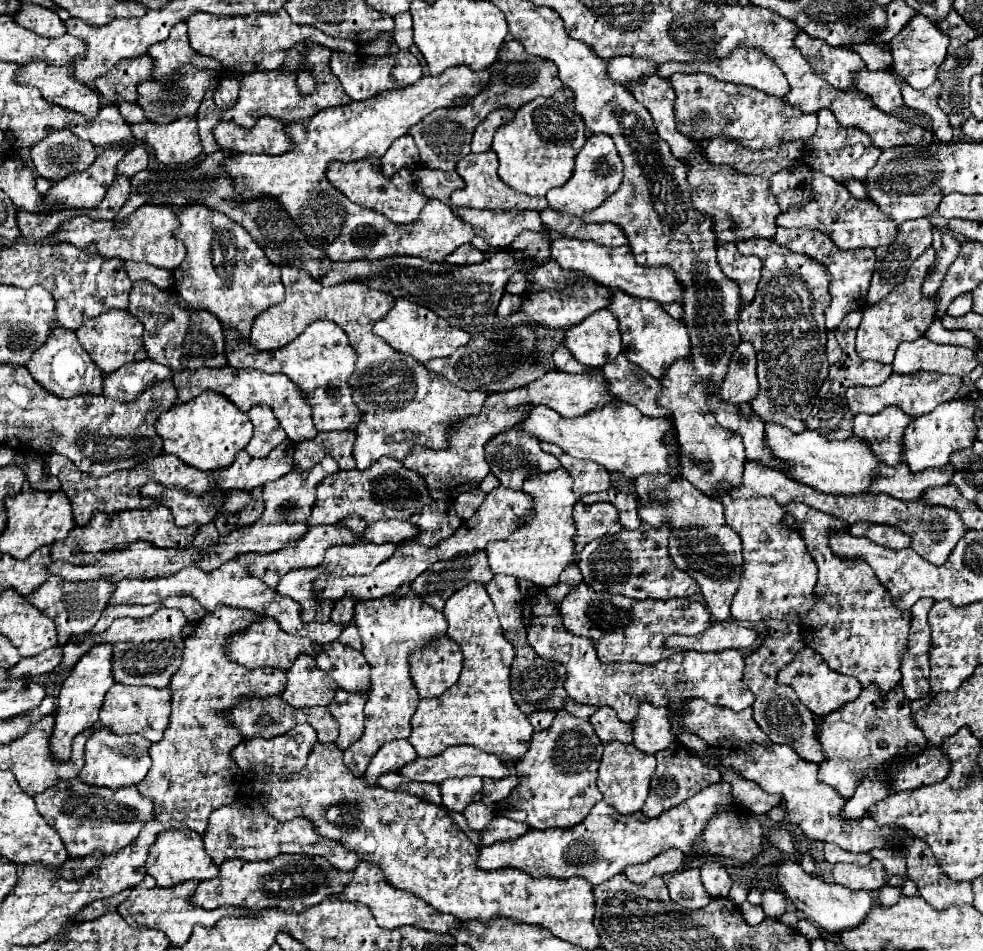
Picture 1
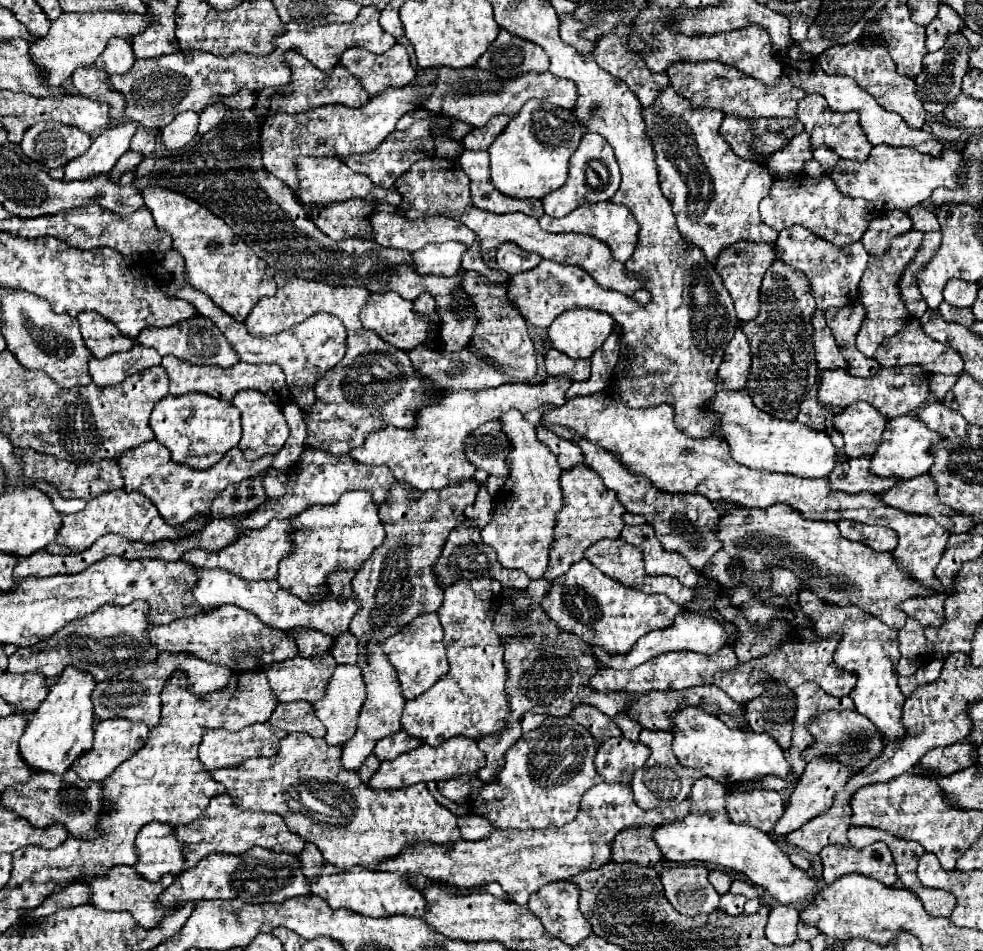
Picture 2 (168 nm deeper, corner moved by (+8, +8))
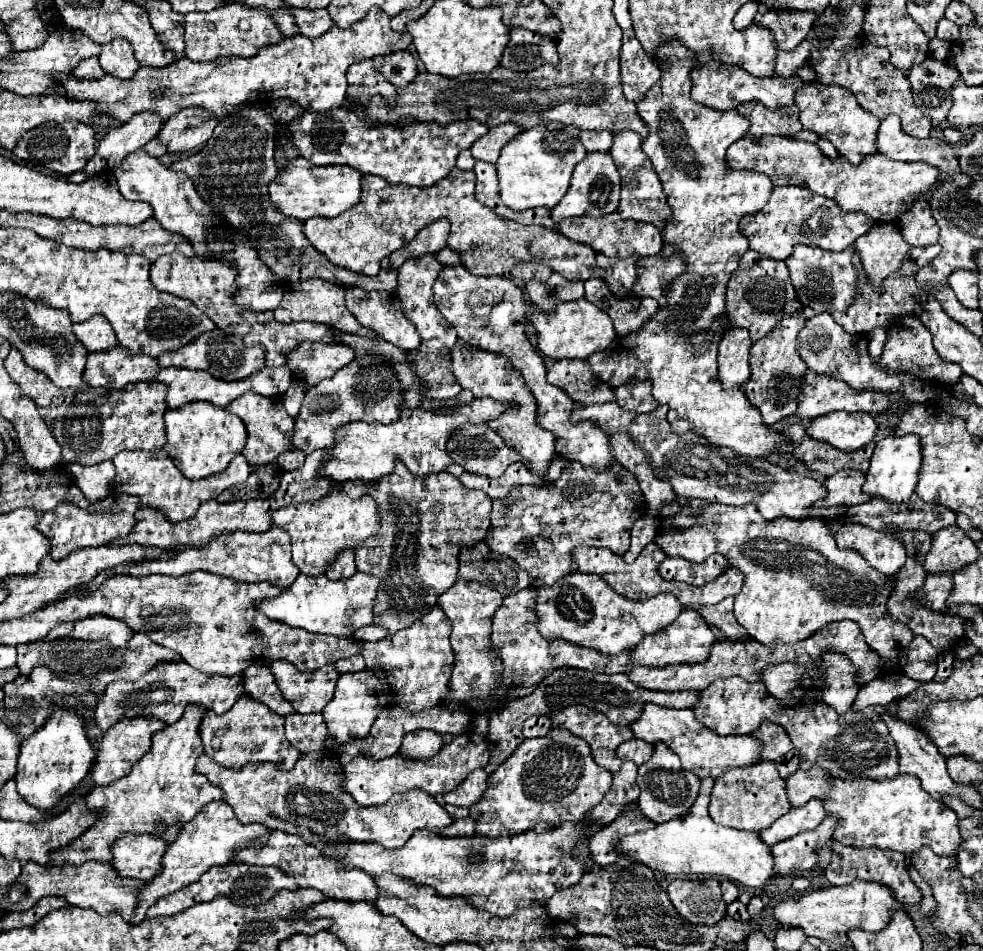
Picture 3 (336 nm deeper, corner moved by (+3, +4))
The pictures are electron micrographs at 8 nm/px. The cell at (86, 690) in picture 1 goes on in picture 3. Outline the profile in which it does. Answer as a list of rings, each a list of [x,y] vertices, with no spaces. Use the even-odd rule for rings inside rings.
[[[55,708],[51,720],[47,720],[47,724],[39,732],[35,732],[31,740],[21,742],[19,770],[15,776],[17,792],[37,810],[49,812],[63,796],[67,796],[81,784],[81,780],[89,774],[93,762],[95,750],[85,736],[85,726],[79,714],[75,710]]]

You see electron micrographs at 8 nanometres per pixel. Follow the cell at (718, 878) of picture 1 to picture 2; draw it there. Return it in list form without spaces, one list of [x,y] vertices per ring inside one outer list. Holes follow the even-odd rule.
[[[710,870],[708,880],[710,880],[710,884],[712,884],[720,894],[726,894],[728,888],[730,888],[730,884],[732,884],[730,874],[728,874],[728,872],[722,872],[722,870]]]

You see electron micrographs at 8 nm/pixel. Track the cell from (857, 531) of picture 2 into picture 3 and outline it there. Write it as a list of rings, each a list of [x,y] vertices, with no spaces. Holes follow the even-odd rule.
[[[843,524],[835,534],[835,540],[839,548],[859,552],[871,568],[885,576],[899,572],[907,560],[903,540],[871,528],[859,528],[859,524]]]

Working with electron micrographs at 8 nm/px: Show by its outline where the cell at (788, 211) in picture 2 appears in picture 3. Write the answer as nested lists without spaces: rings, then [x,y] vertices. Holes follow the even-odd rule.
[[[783,186],[773,188],[769,202],[759,212],[741,218],[739,232],[749,240],[751,250],[773,260],[787,260],[795,244],[841,252],[853,246],[855,240],[871,228],[871,224],[873,220],[863,212],[843,212],[835,200],[819,196],[801,186]]]

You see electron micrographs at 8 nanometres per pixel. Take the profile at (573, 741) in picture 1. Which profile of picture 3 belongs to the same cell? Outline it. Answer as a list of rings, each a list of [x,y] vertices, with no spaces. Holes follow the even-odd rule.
[[[551,730],[545,738],[523,740],[523,744],[503,762],[487,780],[487,792],[481,802],[469,808],[469,818],[475,822],[475,834],[485,838],[501,838],[521,834],[533,828],[539,822],[545,822],[551,828],[561,826],[563,822],[579,822],[587,810],[595,808],[611,786],[611,774],[605,768],[599,768],[593,762],[591,750],[585,740],[571,736],[563,730]]]

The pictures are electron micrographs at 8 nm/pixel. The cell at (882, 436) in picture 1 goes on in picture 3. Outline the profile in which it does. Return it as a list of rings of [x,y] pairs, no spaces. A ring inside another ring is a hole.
[[[843,410],[817,416],[807,426],[807,434],[813,440],[827,442],[843,452],[859,450],[865,444],[873,442],[875,432],[877,432],[877,424],[869,414],[865,412],[847,414]]]

